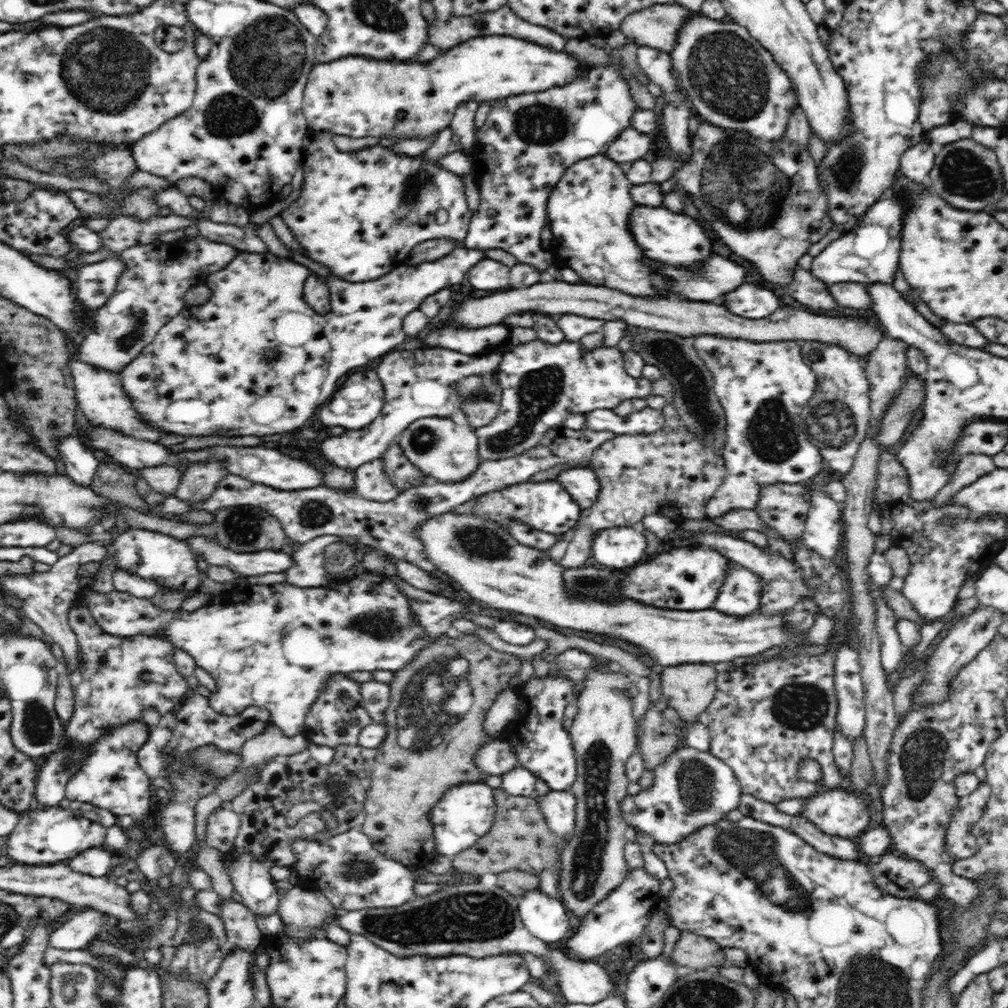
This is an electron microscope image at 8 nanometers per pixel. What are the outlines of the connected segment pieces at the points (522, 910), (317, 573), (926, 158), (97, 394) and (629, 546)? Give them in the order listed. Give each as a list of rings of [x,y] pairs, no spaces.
[[[538,889],[527,891],[519,900],[518,914],[524,923],[524,926],[540,940],[547,942],[558,942],[566,936],[566,932],[572,926],[572,920],[566,912],[565,907],[558,898],[550,898]]]
[[[324,534],[313,538],[304,545],[298,545],[291,551],[295,565],[291,566],[286,573],[286,582],[294,586],[326,587],[334,583],[336,578],[331,577],[330,582],[326,579],[324,571],[324,550],[326,546],[334,542],[344,540],[341,536]]]
[[[921,142],[906,150],[900,159],[900,174],[909,181],[929,183],[929,174],[935,163],[937,150]]]
[[[67,336],[66,346],[69,352],[69,370],[75,382],[75,397],[78,408],[79,419],[88,418],[95,426],[103,426],[105,429],[112,429],[144,439],[144,441],[158,443],[172,433],[162,432],[152,429],[149,422],[141,418],[140,413],[132,406],[131,398],[124,392],[124,385],[121,382],[121,373],[110,373],[110,371],[96,370],[96,366],[80,362],[80,342],[79,339]]]
[[[608,527],[592,538],[591,556],[604,566],[631,568],[647,559],[646,542],[640,528]]]

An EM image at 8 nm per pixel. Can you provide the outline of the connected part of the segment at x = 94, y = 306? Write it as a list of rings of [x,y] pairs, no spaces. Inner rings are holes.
[[[119,257],[78,267],[74,280],[75,294],[86,312],[93,314],[100,306],[104,306],[123,272],[124,262]]]

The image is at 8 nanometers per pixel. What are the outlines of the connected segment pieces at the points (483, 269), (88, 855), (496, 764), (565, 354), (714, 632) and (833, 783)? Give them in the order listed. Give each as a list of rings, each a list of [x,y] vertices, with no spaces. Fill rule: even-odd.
[[[482,260],[468,272],[468,282],[476,290],[498,290],[510,286],[508,266],[496,262],[496,260]]]
[[[106,845],[96,846],[74,856],[68,867],[76,873],[88,874],[94,877],[102,877],[111,870],[112,854]]]
[[[496,739],[476,748],[475,763],[484,776],[502,776],[518,766],[516,750],[506,740]]]
[[[536,338],[534,342],[516,346],[514,350],[502,356],[500,366],[493,374],[503,392],[498,415],[490,425],[475,430],[480,463],[488,459],[513,457],[534,448],[548,430],[560,427],[572,414],[586,414],[599,409],[613,410],[622,400],[646,398],[653,390],[652,381],[642,377],[633,378],[627,374],[623,355],[618,351],[618,347],[596,347],[596,350],[581,351],[581,344],[578,341],[563,341],[551,346]]]
[[[448,511],[440,516],[429,518],[419,528],[417,533],[422,539],[422,542],[425,544],[425,556],[429,558],[429,561],[436,565],[436,568],[438,568],[440,572],[444,572],[444,574],[448,574],[450,578],[454,578],[456,582],[460,582],[460,588],[462,588],[464,592],[468,592],[472,599],[476,598],[476,600],[486,602],[488,606],[492,606],[492,610],[510,610],[510,612],[516,612],[518,615],[525,614],[526,616],[533,617],[537,621],[540,620],[542,624],[544,624],[544,622],[550,622],[550,624],[556,624],[558,628],[564,628],[564,630],[574,629],[575,631],[583,631],[584,633],[600,634],[600,636],[605,636],[605,638],[617,638],[618,640],[622,640],[622,642],[626,642],[626,644],[632,644],[632,647],[636,646],[636,648],[641,651],[640,657],[649,660],[651,664],[669,667],[678,666],[682,663],[714,664],[717,662],[730,662],[730,660],[740,658],[740,656],[754,656],[754,654],[760,654],[760,652],[764,652],[764,650],[768,650],[768,648],[774,648],[774,646],[790,646],[790,644],[798,644],[798,642],[802,642],[800,638],[788,636],[788,634],[782,630],[782,618],[787,617],[787,614],[782,613],[768,614],[768,617],[766,617],[766,615],[760,613],[760,611],[754,611],[752,614],[744,615],[743,617],[736,617],[736,615],[720,613],[720,611],[717,611],[714,608],[697,611],[670,610],[644,605],[642,602],[632,599],[618,600],[618,602],[620,602],[620,606],[616,606],[614,602],[606,602],[606,604],[604,604],[604,602],[600,602],[600,600],[598,600],[598,602],[570,602],[570,600],[576,600],[576,598],[584,597],[572,597],[572,594],[564,594],[564,592],[567,592],[567,588],[565,588],[565,586],[560,586],[560,584],[564,584],[563,572],[565,568],[561,564],[556,565],[556,563],[550,559],[548,552],[537,550],[532,547],[526,547],[518,543],[518,541],[510,535],[508,530],[502,529],[500,525],[496,525],[496,523],[490,521],[490,519],[474,518],[472,514],[456,516],[456,514],[452,514],[452,512]]]
[[[828,650],[818,656],[777,655],[733,670],[717,672],[716,694],[705,710],[704,717],[711,736],[709,750],[714,757],[731,767],[743,794],[776,804],[784,800],[824,793],[824,790],[841,786],[843,778],[840,776],[839,767],[835,764],[832,752],[838,710],[834,662],[834,651]],[[804,759],[812,759],[820,763],[820,771],[822,771],[820,782],[804,781],[799,776],[799,764]]]

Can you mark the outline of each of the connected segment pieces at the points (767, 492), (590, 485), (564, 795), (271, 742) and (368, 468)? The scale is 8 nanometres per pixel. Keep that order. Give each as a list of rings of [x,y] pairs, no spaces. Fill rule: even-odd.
[[[776,483],[761,491],[755,511],[783,538],[799,538],[809,513],[809,496],[803,484]]]
[[[575,467],[566,469],[556,479],[562,483],[581,509],[591,507],[600,497],[600,481],[592,468]]]
[[[548,790],[536,796],[536,803],[549,830],[566,842],[575,832],[576,798],[570,791]]]
[[[270,725],[262,734],[258,736],[249,738],[242,748],[240,755],[240,766],[218,786],[214,794],[210,793],[205,797],[202,797],[195,806],[195,832],[198,839],[200,840],[205,838],[206,834],[206,818],[212,810],[220,806],[227,806],[230,804],[231,800],[234,800],[242,791],[245,791],[245,788],[248,788],[250,785],[256,784],[261,777],[261,770],[265,769],[265,766],[268,763],[271,763],[271,760],[274,757],[289,757],[293,754],[298,754],[304,749],[308,748],[308,740],[302,735],[302,733],[297,734],[296,736],[288,737],[280,731],[276,725]]]
[[[378,458],[372,462],[365,462],[356,469],[356,486],[353,491],[358,497],[369,501],[388,502],[395,499],[399,491],[386,478],[384,465]]]

